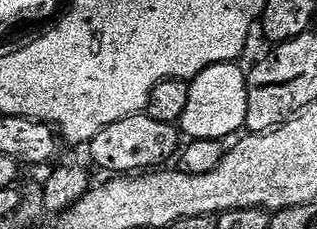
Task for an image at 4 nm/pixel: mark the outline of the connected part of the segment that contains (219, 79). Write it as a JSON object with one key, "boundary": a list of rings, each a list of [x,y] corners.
{"boundary":[[[237,63],[208,66],[208,70],[190,81],[188,107],[185,108],[180,121],[181,131],[185,135],[187,132],[190,140],[225,141],[226,136],[232,135],[233,132],[241,133],[245,129],[248,114],[247,73],[241,72],[238,67]]]}

